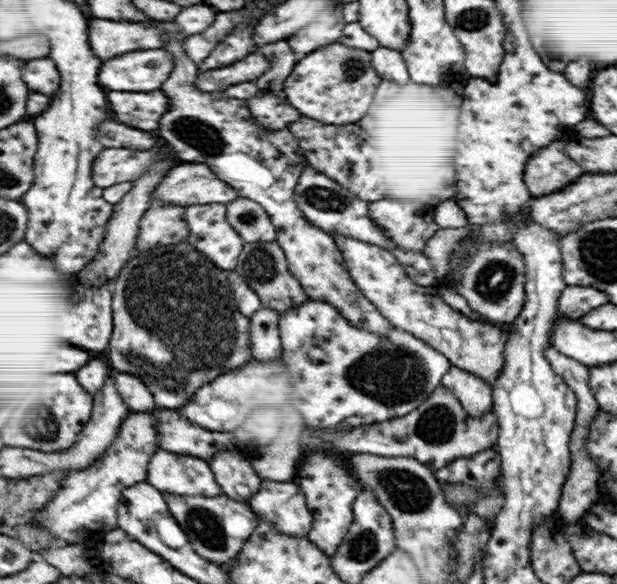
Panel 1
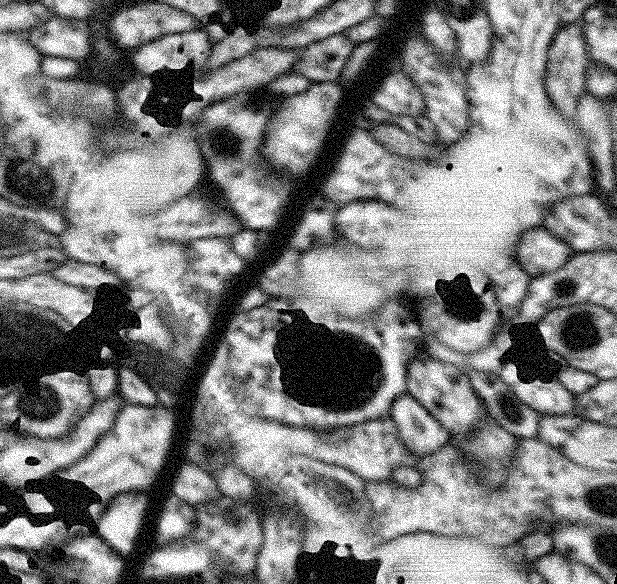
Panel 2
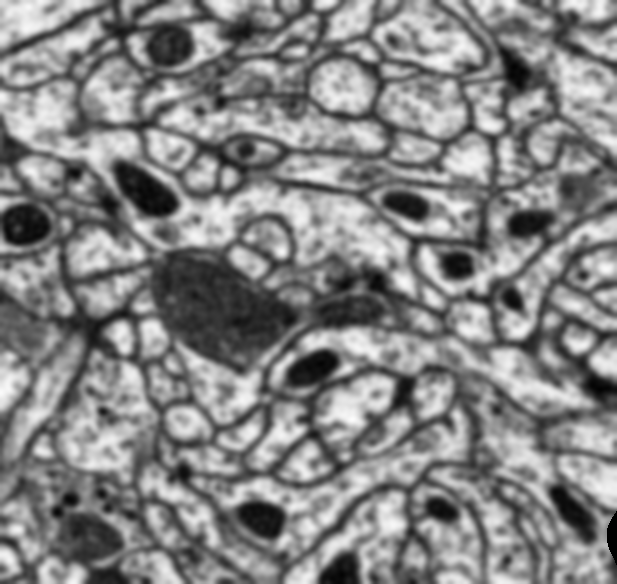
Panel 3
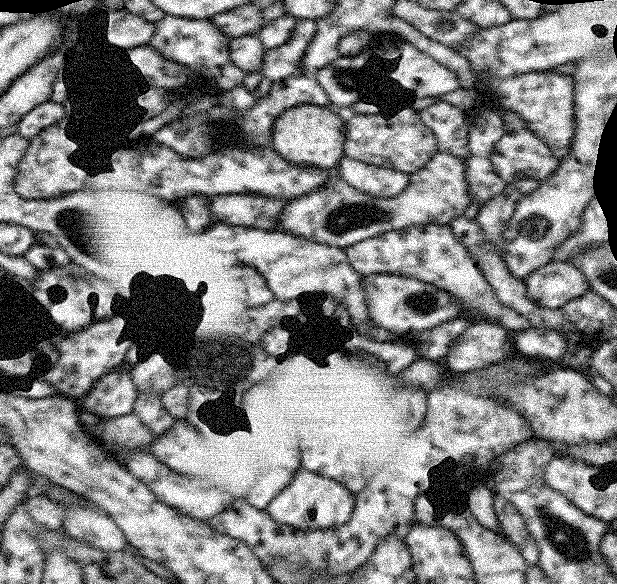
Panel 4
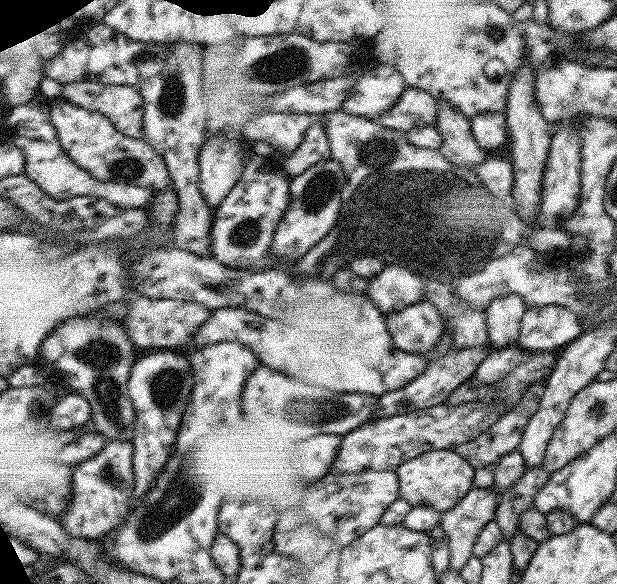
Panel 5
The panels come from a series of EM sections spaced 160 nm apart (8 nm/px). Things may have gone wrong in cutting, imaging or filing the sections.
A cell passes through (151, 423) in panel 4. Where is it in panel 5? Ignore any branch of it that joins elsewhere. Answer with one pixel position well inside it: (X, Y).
(416, 108)

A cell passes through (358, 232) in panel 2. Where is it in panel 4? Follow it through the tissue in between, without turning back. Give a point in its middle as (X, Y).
(375, 181)

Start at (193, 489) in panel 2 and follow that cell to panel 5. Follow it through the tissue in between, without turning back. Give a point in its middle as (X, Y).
(403, 197)

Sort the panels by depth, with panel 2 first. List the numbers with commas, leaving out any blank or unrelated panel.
2, 1, 5, 3, 4

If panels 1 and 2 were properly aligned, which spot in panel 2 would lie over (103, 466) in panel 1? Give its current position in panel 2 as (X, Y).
(100, 471)

